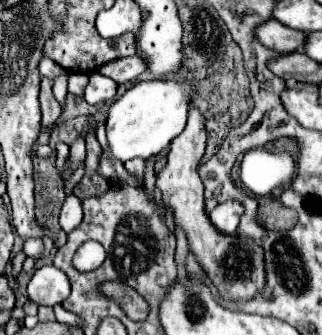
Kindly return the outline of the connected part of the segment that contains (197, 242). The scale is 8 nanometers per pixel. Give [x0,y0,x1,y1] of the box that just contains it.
[156,106,264,300]

